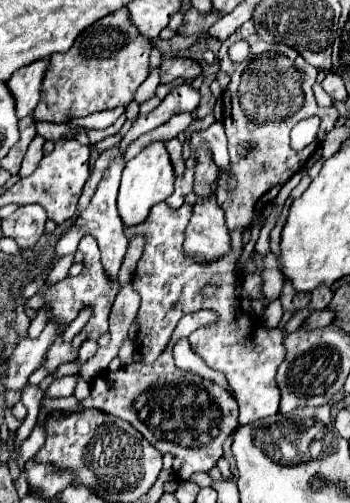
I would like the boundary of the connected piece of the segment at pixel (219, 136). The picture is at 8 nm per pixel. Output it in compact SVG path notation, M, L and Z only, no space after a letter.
M214 122L208 130L192 134L190 148L196 148L200 142L210 144L216 166L220 166L220 168L228 166L228 148L226 148L226 134L224 134L224 124L222 122Z

